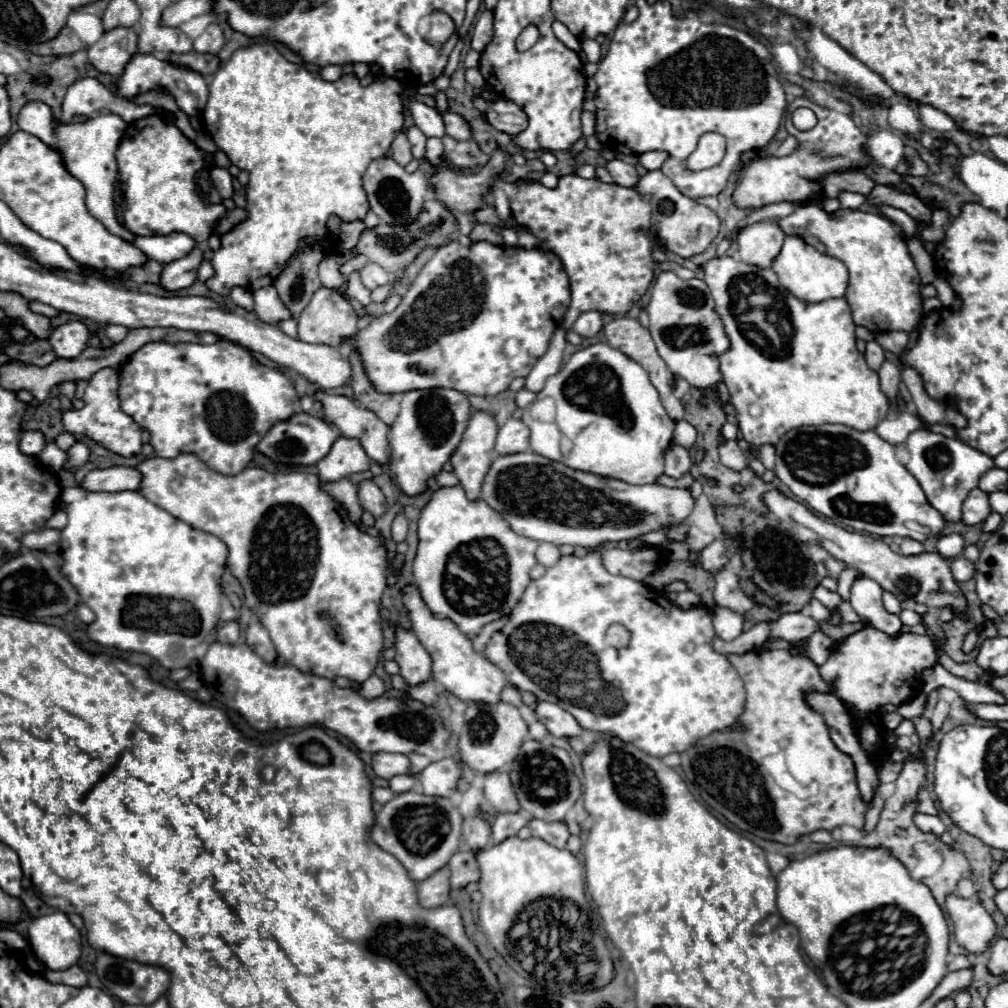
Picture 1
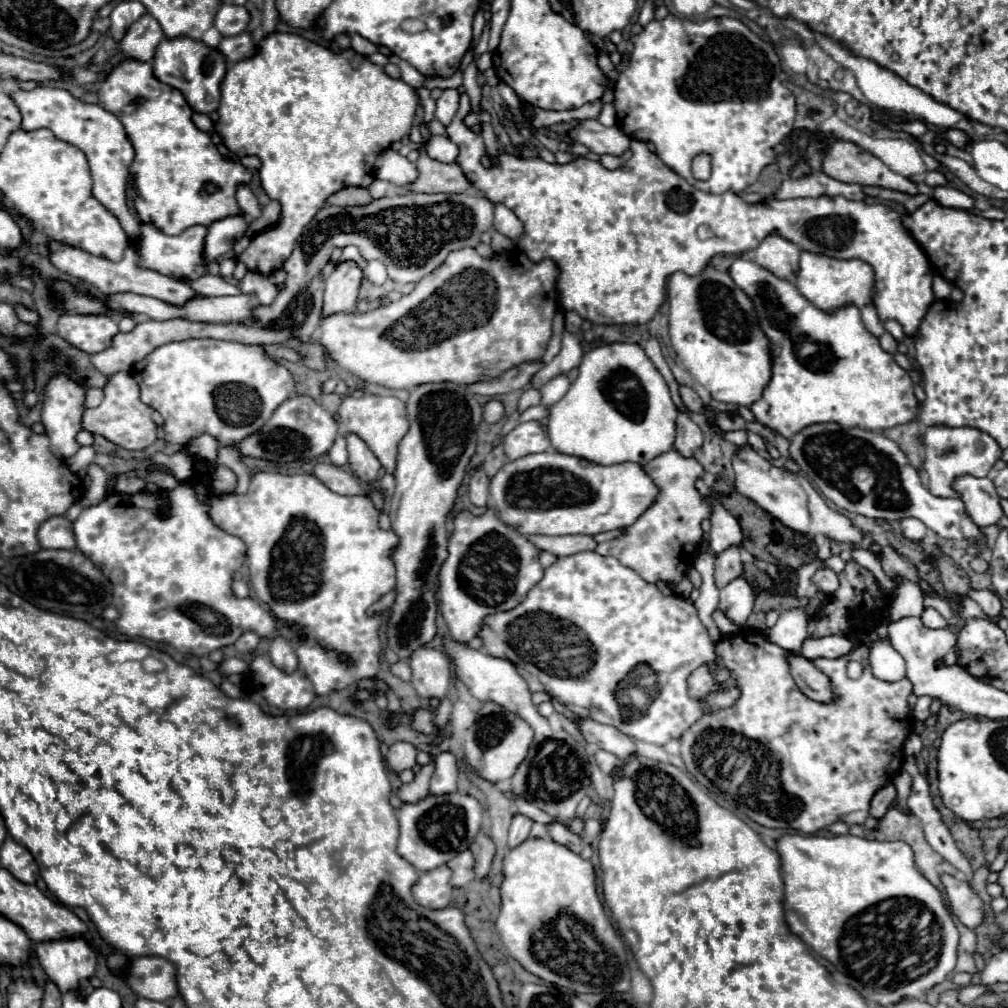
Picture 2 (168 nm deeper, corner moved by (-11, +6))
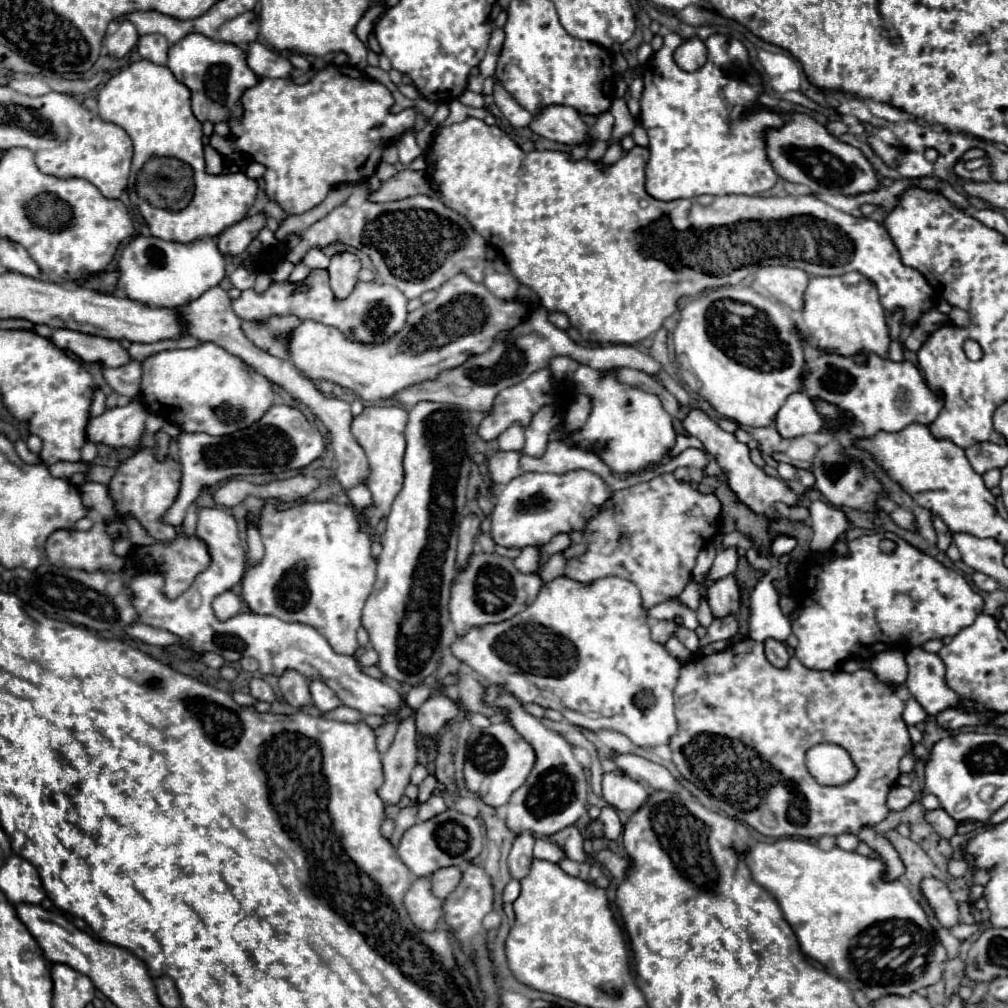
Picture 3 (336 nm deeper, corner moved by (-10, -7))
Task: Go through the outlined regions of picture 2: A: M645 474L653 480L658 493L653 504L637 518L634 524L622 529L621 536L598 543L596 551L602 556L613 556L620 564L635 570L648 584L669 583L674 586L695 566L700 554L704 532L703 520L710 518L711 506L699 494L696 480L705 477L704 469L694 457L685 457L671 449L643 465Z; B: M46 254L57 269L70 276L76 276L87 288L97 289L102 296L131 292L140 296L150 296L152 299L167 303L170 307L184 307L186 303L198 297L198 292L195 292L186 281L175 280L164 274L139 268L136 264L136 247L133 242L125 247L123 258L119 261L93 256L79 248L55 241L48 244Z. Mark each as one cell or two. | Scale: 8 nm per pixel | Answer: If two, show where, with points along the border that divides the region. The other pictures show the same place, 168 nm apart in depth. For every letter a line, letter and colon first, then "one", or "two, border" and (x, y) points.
A: one
B: one

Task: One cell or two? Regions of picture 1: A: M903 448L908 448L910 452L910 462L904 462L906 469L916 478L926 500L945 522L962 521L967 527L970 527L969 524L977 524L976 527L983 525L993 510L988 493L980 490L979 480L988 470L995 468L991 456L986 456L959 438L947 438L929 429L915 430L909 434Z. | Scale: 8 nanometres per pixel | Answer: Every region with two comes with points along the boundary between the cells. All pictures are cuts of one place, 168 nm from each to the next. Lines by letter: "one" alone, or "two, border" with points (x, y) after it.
A: two, border (978, 487), (975, 487), (962, 502), (962, 520)

